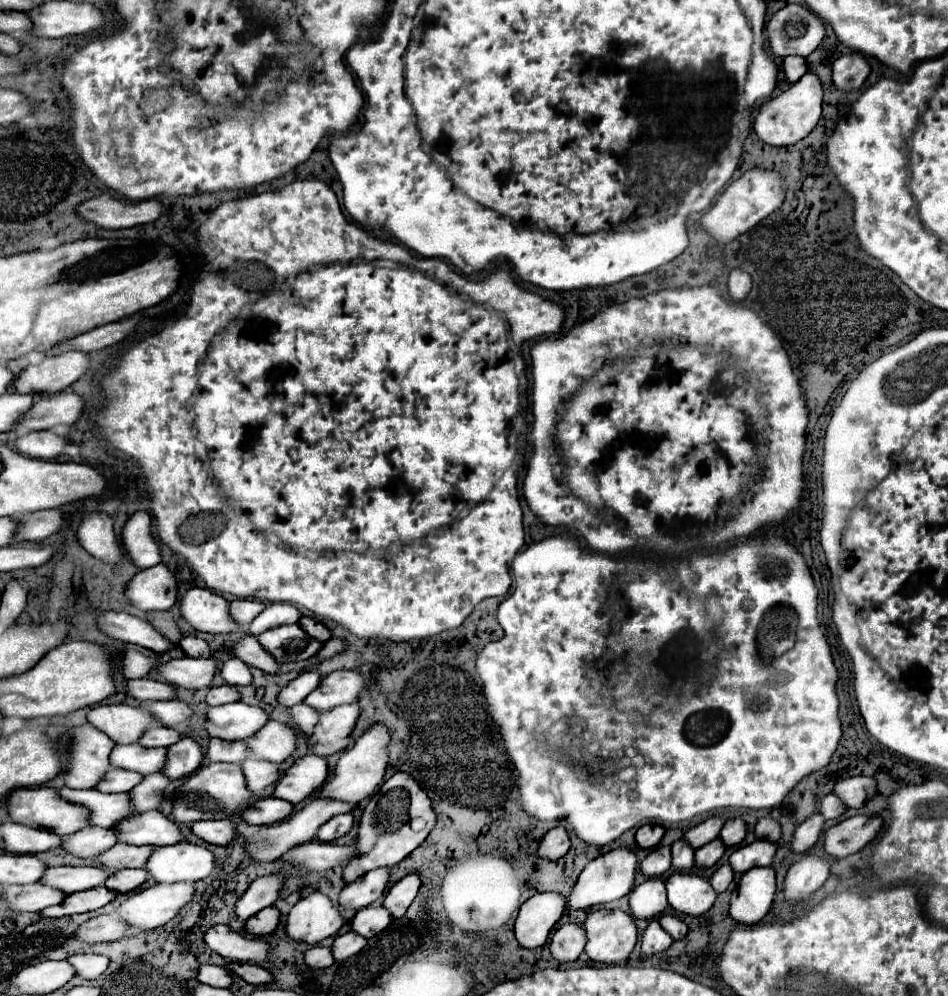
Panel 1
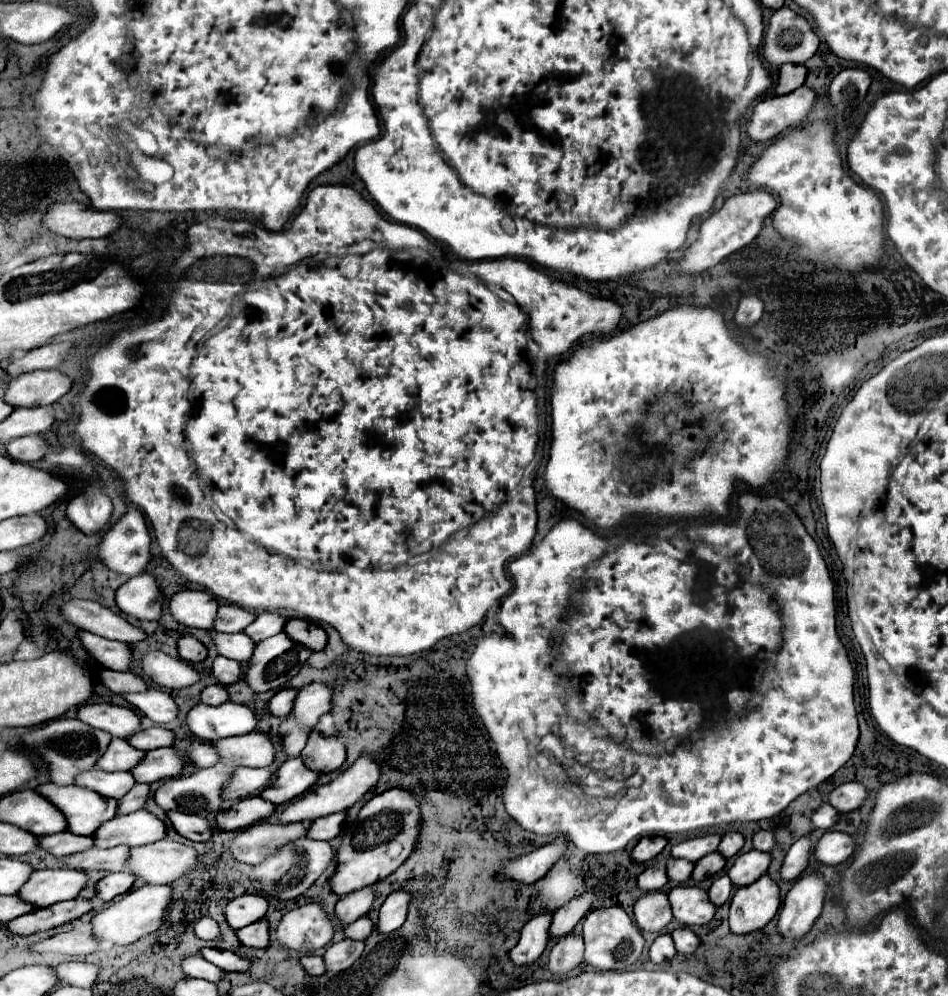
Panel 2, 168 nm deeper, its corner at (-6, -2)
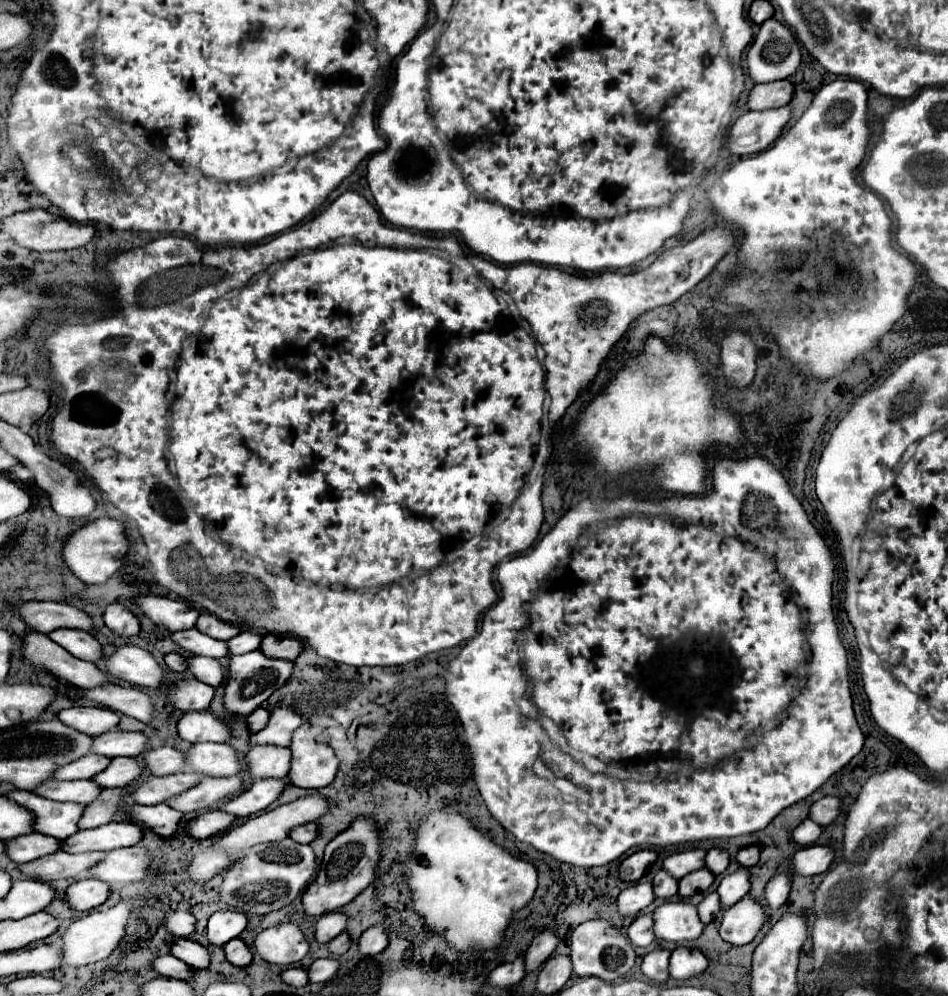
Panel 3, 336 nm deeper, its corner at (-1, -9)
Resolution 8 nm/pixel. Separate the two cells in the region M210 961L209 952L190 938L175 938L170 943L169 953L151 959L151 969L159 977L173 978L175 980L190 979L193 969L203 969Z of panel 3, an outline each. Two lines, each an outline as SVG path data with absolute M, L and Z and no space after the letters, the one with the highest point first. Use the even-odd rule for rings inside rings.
M175 938L174 942L170 943L169 954L193 969L203 969L210 961L207 948L190 938Z
M167 954L164 956L151 959L151 969L155 970L155 973L159 977L173 978L175 980L190 979L193 968L181 962L175 956Z

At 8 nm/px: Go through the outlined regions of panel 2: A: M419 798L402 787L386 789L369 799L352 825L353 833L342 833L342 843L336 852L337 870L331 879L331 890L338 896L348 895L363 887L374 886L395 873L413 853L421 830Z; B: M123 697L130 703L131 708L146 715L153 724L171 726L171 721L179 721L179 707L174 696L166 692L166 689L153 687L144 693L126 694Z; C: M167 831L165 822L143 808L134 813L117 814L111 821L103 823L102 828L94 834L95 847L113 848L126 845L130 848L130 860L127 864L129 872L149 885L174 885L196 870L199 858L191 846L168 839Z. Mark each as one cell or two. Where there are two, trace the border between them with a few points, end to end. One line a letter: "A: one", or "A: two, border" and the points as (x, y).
A: one
B: one
C: two, border (166, 838), (148, 843), (130, 848)

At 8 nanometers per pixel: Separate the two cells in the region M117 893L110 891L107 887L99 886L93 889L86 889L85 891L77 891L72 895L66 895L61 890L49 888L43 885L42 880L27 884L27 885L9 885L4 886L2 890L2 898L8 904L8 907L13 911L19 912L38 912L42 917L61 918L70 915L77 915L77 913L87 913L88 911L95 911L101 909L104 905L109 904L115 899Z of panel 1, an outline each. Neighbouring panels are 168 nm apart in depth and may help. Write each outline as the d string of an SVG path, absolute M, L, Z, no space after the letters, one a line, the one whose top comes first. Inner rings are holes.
M42 880L27 885L4 886L2 898L13 911L35 913L59 905L66 893L43 885Z
M104 886L77 891L77 893L72 893L72 895L66 895L61 904L43 909L40 914L42 917L61 918L77 915L77 913L87 913L88 911L101 909L101 907L113 901L115 896L117 896L115 891L110 891Z

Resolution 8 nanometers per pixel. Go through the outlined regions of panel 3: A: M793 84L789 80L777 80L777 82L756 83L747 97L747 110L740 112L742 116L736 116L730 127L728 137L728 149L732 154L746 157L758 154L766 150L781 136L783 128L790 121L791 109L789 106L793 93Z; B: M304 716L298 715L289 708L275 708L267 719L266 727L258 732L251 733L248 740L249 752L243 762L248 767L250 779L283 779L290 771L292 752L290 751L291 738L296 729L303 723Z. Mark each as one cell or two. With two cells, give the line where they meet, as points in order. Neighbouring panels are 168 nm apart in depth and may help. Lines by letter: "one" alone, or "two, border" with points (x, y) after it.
A: two, border (788, 105), (764, 110), (747, 110)
B: two, border (249, 747), (258, 744), (288, 747)

